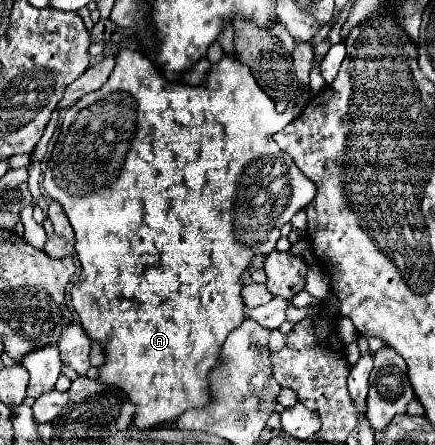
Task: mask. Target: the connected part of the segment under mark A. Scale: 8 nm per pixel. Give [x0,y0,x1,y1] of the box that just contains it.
[43,49,317,427]

